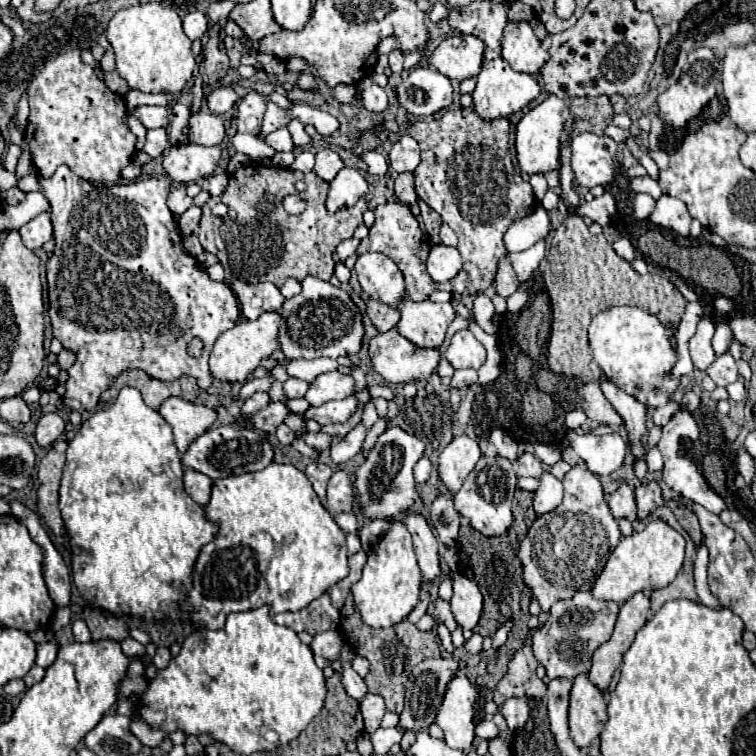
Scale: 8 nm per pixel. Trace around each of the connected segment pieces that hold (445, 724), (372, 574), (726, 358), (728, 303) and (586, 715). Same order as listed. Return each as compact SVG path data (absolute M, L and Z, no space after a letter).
M454 676L446 688L442 706L436 714L436 724L444 732L444 742L450 748L466 750L474 740L474 706L478 690L466 676Z
M394 520L382 540L368 554L362 578L352 586L352 596L362 620L372 628L388 628L402 622L418 604L420 584L422 574L412 550L412 534L400 520Z
M722 354L710 364L706 374L716 382L716 386L728 386L738 378L738 368L730 354Z
M714 296L712 308L714 308L718 314L728 316L728 314L734 310L734 300L732 300L732 298L726 298L726 296Z
M586 674L574 678L568 724L570 736L578 748L588 748L606 724L606 696Z

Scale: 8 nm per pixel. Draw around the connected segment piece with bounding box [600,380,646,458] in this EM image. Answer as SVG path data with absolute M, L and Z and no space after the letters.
M602 380L600 388L602 388L604 396L608 398L608 402L616 408L616 412L624 420L624 426L626 426L630 442L632 442L632 454L636 458L642 458L646 454L646 450L640 444L640 438L646 430L646 408L636 398L632 398L630 394L626 394L618 386L614 386L610 380Z

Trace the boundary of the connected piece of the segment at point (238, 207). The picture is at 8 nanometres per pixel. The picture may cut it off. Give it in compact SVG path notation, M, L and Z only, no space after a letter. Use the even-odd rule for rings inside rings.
M264 164L242 166L230 174L228 186L220 196L220 200L228 206L228 214L224 218L214 218L206 206L202 208L198 234L200 244L204 250L218 256L228 280L236 278L248 284L272 282L278 288L288 278L296 278L298 282L302 282L306 276L330 280L334 274L332 254L336 246L354 234L356 226L363 222L368 205L361 198L350 208L328 212L326 194L328 182L318 178L314 172L302 174L290 168ZM302 176L308 182L308 190L302 196L308 208L302 214L288 214L282 206L282 200L294 192L292 184Z

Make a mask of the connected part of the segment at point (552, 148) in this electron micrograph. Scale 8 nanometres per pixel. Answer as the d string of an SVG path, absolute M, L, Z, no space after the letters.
M548 96L544 102L534 106L528 114L522 116L516 128L516 152L518 152L518 164L522 172L526 174L544 174L548 170L558 168L560 160L560 134L564 128L564 122L568 120L570 110L568 102L556 96Z

